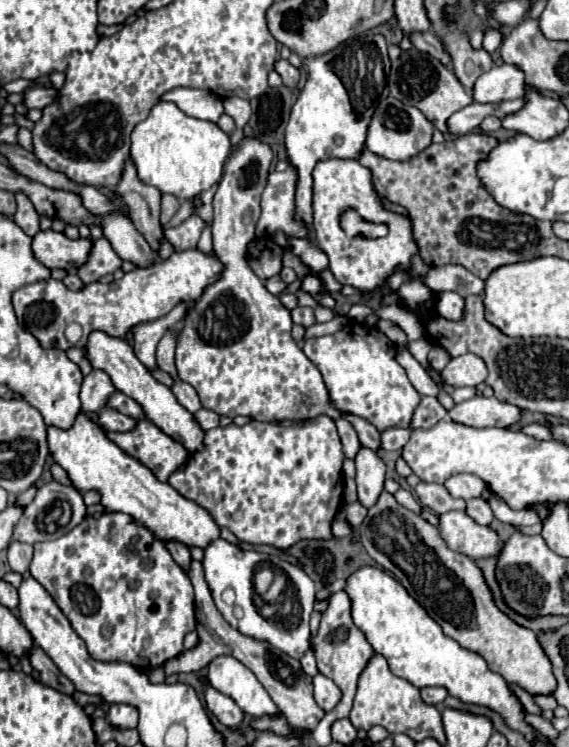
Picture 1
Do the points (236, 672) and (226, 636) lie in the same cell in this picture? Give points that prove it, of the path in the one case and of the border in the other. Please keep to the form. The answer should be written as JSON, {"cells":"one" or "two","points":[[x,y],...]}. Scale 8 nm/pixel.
{"cells":"two","points":[[207,667],[219,656],[234,656],[255,674],[257,680],[263,684],[269,696],[273,698],[273,702],[279,707]]}

